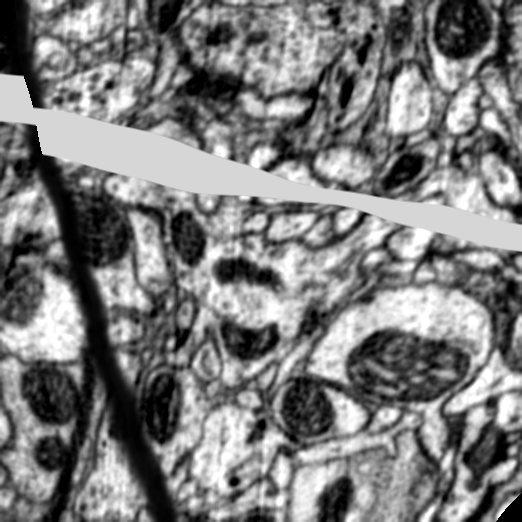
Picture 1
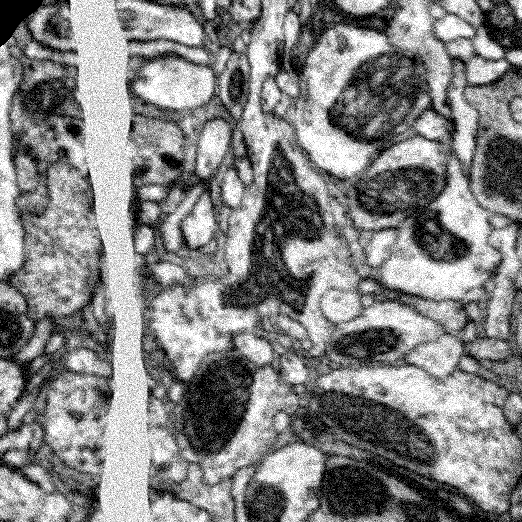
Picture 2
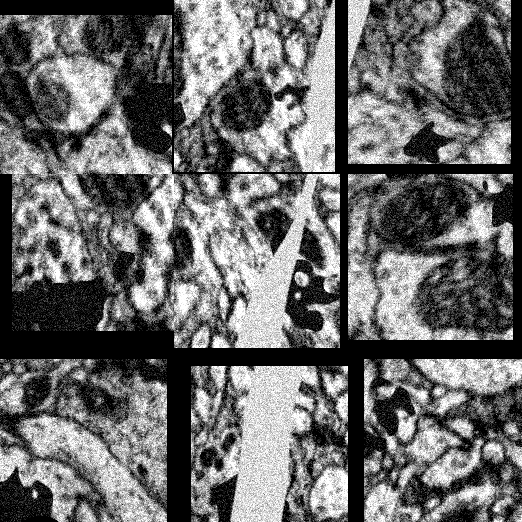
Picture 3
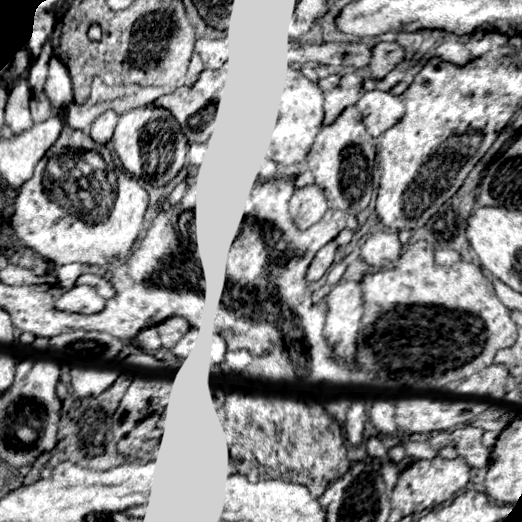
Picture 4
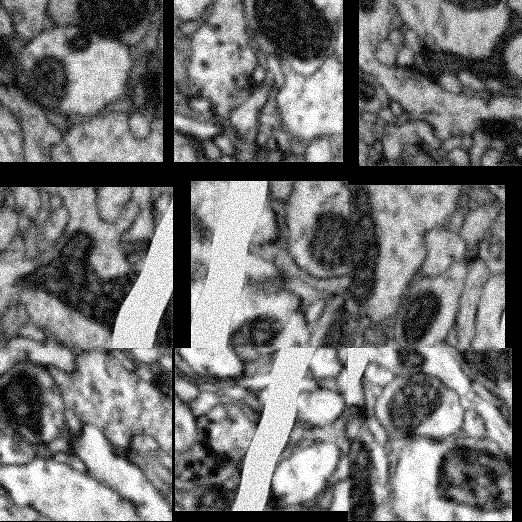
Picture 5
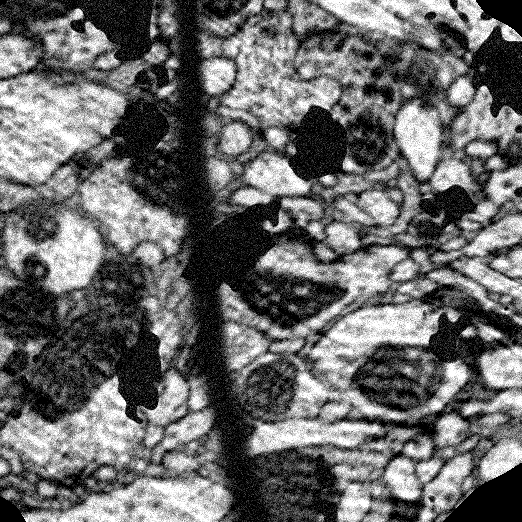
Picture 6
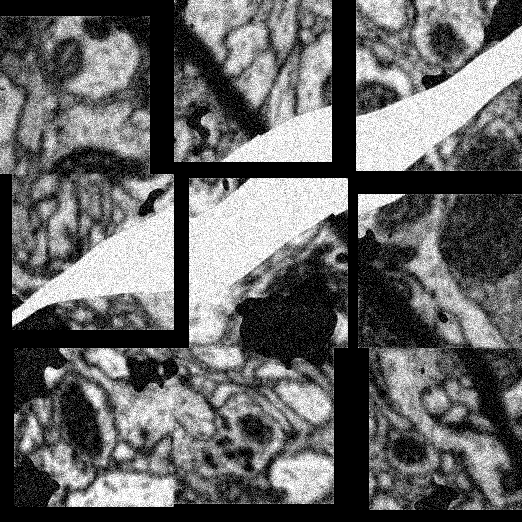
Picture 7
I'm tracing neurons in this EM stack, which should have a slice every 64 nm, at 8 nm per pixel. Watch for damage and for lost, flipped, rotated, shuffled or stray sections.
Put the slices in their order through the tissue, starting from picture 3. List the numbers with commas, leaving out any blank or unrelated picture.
3, 1, 4, 2, 5, 7, 6

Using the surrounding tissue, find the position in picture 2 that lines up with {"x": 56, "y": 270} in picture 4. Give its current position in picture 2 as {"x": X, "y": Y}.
{"x": 294, "y": 69}

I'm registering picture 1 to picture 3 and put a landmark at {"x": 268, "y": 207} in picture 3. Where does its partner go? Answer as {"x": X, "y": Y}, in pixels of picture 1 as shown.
{"x": 225, "y": 346}

